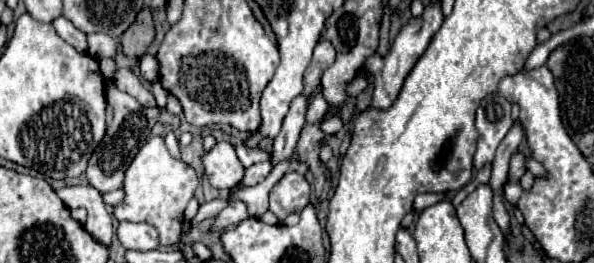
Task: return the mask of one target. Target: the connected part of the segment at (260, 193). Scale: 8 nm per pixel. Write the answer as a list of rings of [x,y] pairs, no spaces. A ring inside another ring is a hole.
[[[279,162],[279,164],[271,170],[271,174],[269,174],[263,182],[259,182],[259,186],[243,188],[243,190],[239,190],[239,194],[229,196],[229,200],[243,200],[243,202],[247,202],[247,206],[249,206],[249,216],[253,216],[253,218],[263,216],[263,214],[267,212],[267,208],[269,208],[269,190],[271,190],[271,188],[275,186],[275,182],[287,172],[287,168],[289,168],[289,162]]]

